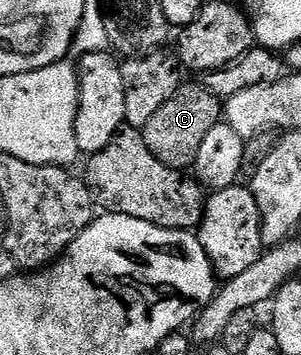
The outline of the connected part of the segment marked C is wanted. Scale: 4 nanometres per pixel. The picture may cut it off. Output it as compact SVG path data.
M183 85L173 97L169 97L169 101L165 101L165 105L161 105L161 109L157 109L157 113L153 113L153 117L149 117L149 121L141 130L145 145L149 145L149 153L153 153L153 157L157 157L157 161L176 169L187 169L194 164L197 151L202 141L208 136L209 131L220 126L220 123L221 101L219 98L205 90L202 85L195 85L195 87Z

